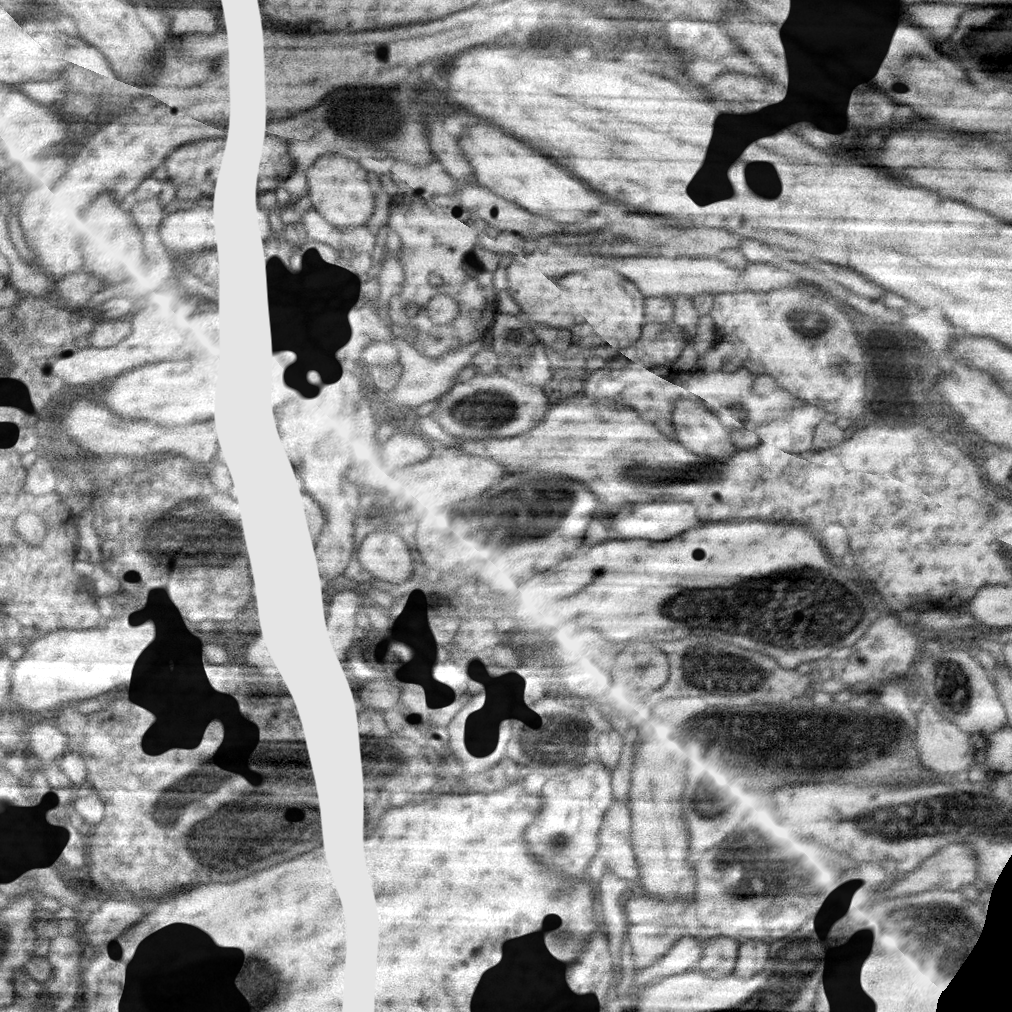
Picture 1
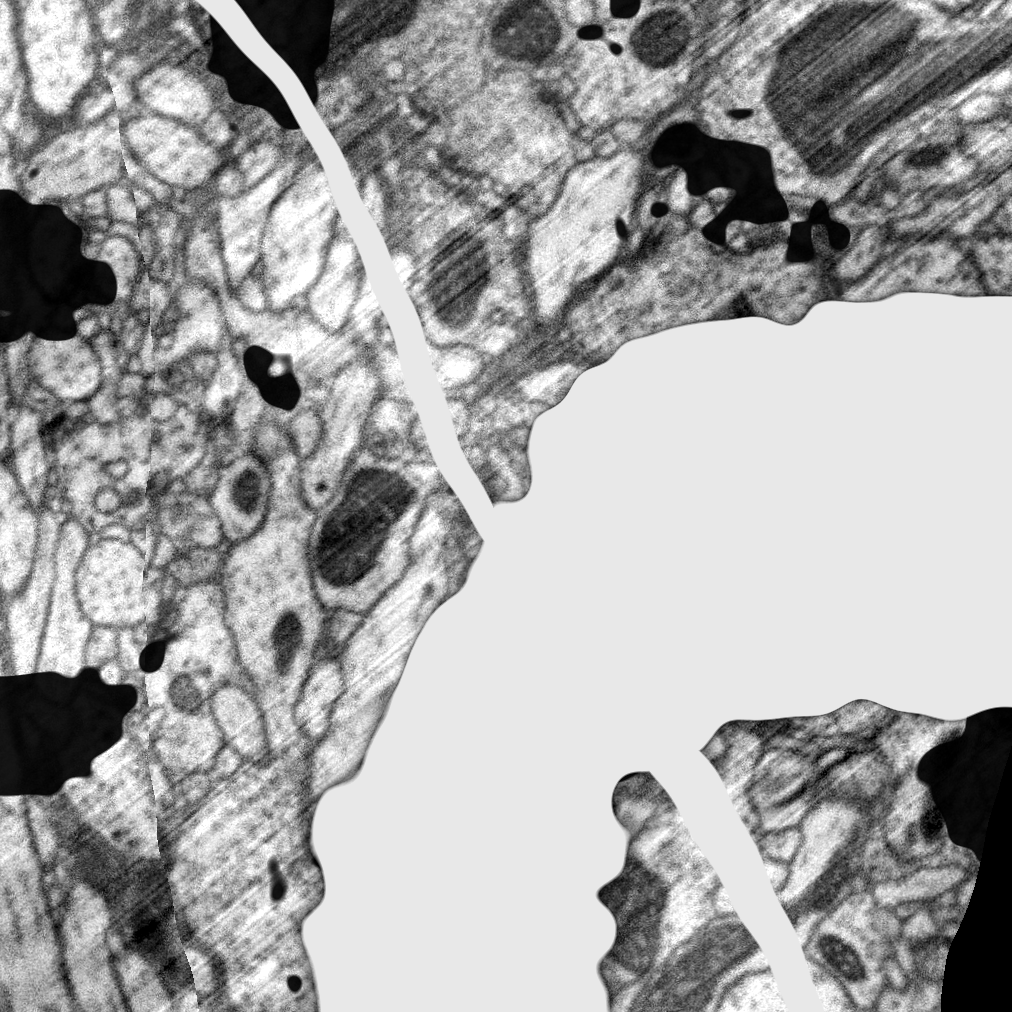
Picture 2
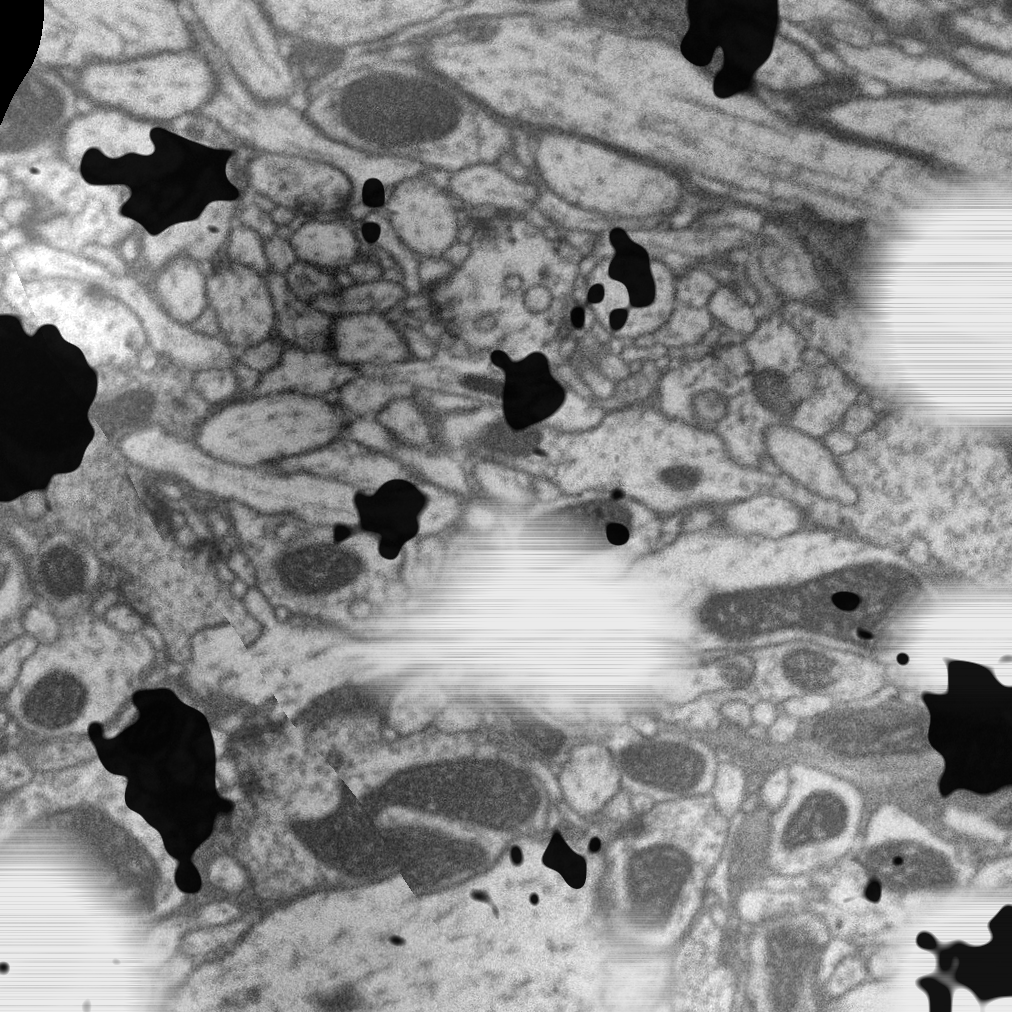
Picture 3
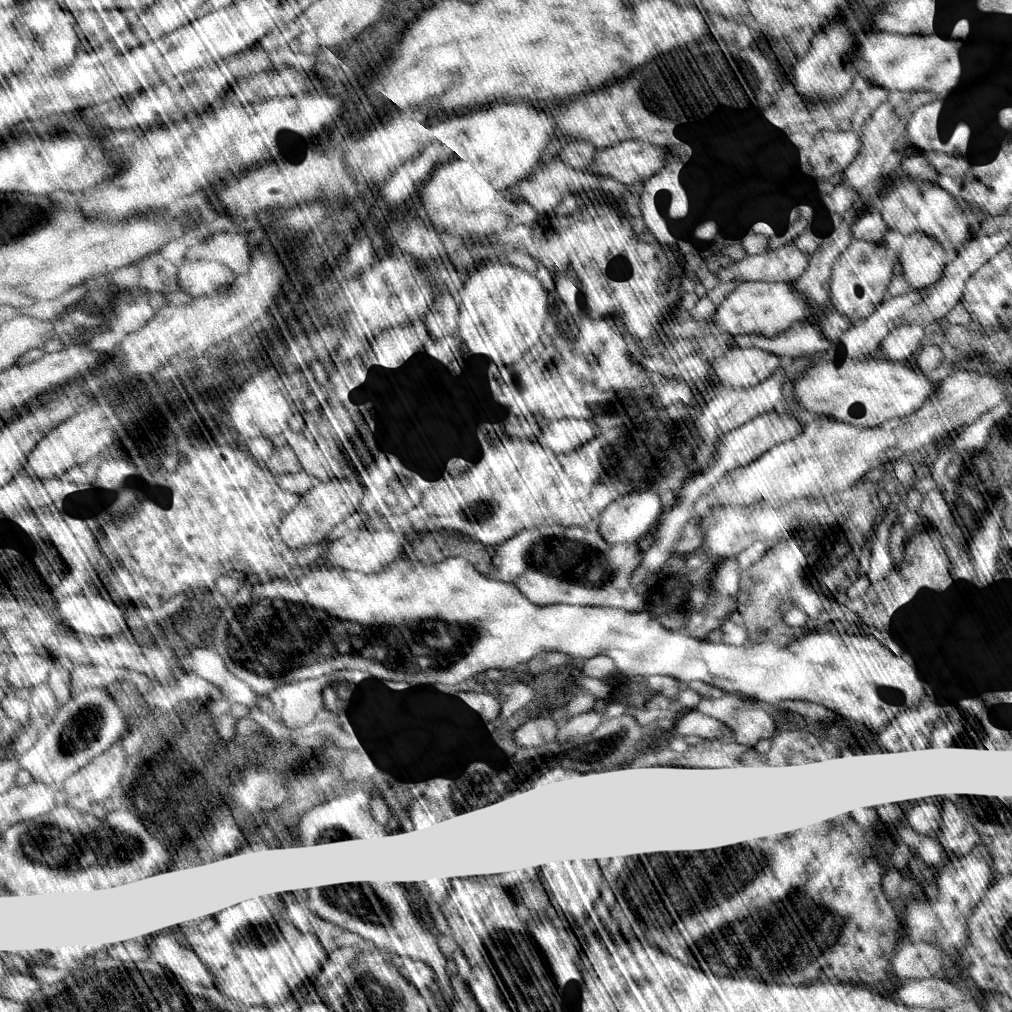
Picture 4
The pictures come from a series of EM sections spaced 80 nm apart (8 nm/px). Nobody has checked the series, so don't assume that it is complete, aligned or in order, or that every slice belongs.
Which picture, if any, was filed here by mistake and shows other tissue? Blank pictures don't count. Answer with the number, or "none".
none

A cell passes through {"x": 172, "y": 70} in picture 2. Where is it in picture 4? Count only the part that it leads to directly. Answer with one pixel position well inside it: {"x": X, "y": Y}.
{"x": 923, "y": 257}

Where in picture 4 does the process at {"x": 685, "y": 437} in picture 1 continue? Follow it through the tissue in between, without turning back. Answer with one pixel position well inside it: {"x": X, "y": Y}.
{"x": 320, "y": 511}

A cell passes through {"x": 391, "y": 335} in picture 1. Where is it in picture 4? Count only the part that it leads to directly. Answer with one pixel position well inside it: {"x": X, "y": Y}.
{"x": 768, "y": 309}

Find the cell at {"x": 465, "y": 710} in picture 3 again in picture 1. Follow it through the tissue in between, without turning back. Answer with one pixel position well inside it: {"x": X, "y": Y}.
{"x": 381, "y": 696}

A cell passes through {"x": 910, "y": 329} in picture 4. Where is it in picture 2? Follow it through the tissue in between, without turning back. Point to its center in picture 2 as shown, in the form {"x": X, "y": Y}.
{"x": 259, "y": 161}

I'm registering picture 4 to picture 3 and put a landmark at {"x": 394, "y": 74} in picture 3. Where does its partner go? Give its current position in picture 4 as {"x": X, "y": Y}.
{"x": 705, "y": 51}

